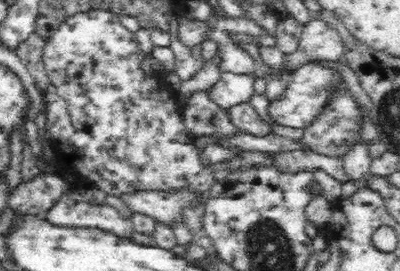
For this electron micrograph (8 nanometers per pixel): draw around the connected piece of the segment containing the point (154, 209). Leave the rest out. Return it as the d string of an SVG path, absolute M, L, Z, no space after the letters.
M154 189L120 192L118 197L130 211L144 213L157 221L169 225L172 221L181 221L181 209L201 194L188 191L164 192Z

